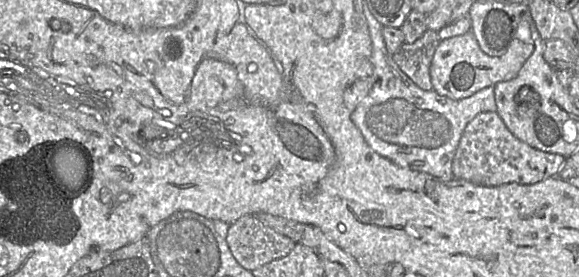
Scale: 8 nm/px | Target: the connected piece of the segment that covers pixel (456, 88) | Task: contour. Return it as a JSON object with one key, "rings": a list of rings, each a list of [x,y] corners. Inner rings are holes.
{"rings":[[[472,32],[441,40],[430,66],[432,88],[439,95],[453,100],[467,98],[483,88],[515,78],[534,49],[534,44],[515,39],[505,54],[492,57],[480,49]]]}

